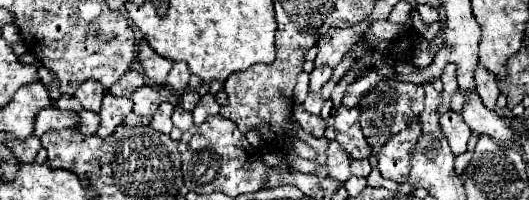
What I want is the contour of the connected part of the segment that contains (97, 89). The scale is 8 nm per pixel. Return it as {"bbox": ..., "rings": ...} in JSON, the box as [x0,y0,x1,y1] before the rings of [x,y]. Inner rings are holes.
{"bbox":[74,81,104,113],"rings":[[[84,81],[78,91],[74,93],[74,97],[82,103],[84,109],[98,113],[100,105],[102,105],[102,97],[104,97],[104,87],[98,81]]]}

